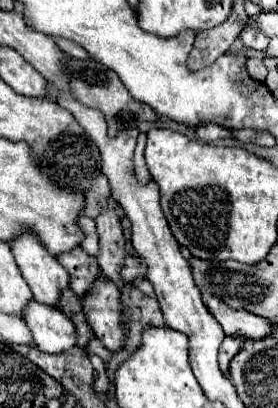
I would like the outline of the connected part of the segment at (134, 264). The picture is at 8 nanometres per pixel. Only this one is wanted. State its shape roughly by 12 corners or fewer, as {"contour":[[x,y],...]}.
{"contour":[[128,255],[122,273],[132,285],[144,273],[144,261]]}

